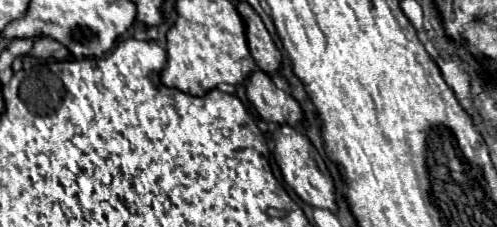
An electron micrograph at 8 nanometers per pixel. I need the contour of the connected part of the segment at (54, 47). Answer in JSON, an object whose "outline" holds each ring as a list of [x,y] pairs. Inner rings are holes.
{"outline":[[[39,38],[39,40],[33,44],[31,56],[35,56],[35,58],[65,60],[65,58],[69,56],[69,50],[67,50],[63,44],[59,44],[57,40],[53,40],[53,38]]]}

